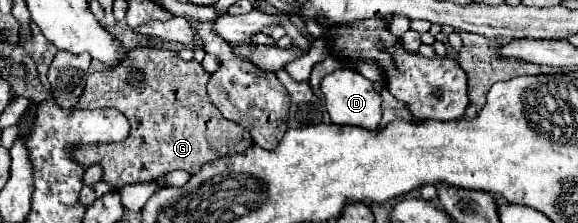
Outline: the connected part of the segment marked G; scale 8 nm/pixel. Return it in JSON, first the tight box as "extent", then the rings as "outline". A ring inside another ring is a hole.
{"extent":[73,46,253,192],"outline":[[[137,46],[127,56],[129,60],[125,60],[125,64],[117,64],[117,68],[89,74],[85,80],[85,92],[79,98],[79,102],[73,106],[73,110],[115,108],[123,112],[131,124],[131,132],[123,144],[121,142],[119,144],[83,144],[73,148],[73,160],[77,160],[81,166],[89,168],[93,164],[99,164],[103,168],[101,180],[109,182],[113,192],[121,190],[127,184],[153,182],[159,176],[173,170],[185,170],[189,174],[195,174],[201,168],[201,164],[221,156],[241,154],[253,144],[249,132],[239,124],[225,120],[221,112],[215,108],[215,104],[209,100],[205,90],[209,74],[203,70],[203,66],[197,60],[185,62],[175,52],[159,50],[151,46]],[[129,72],[141,72],[143,80],[141,82],[129,80]]]}

